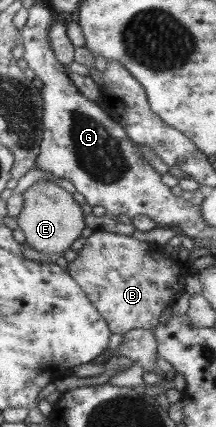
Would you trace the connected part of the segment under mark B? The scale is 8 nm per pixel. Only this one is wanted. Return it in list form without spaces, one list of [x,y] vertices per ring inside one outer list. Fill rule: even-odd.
[[[93,231],[85,238],[82,248],[76,251],[76,258],[67,263],[66,273],[84,291],[86,298],[106,321],[108,330],[112,334],[121,335],[130,328],[152,331],[158,325],[158,316],[162,314],[162,310],[183,292],[185,278],[191,274],[185,263],[168,257],[162,246],[136,240],[133,236],[104,231]]]

